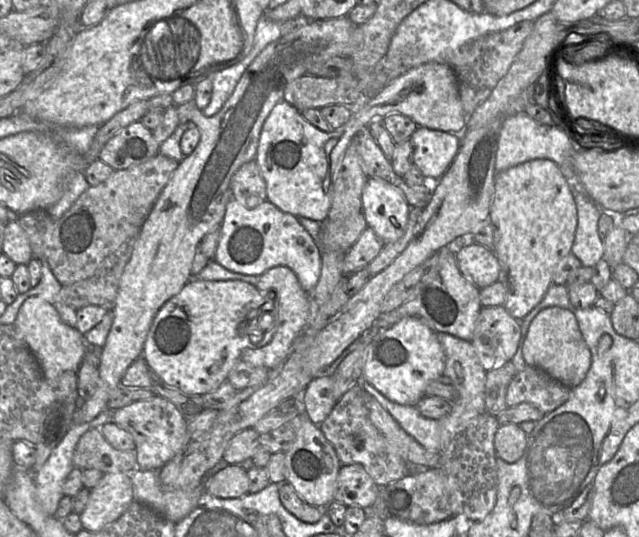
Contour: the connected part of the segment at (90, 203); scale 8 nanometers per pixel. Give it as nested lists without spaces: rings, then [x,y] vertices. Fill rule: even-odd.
[[[158,154],[142,164],[114,171],[104,182],[90,186],[58,219],[53,219],[48,210],[35,210],[19,215],[16,222],[28,237],[33,258],[38,258],[40,262],[45,260],[63,286],[60,291],[62,303],[75,310],[90,305],[100,306],[109,312],[114,308],[119,282],[131,258],[141,227],[178,165],[178,161]]]

